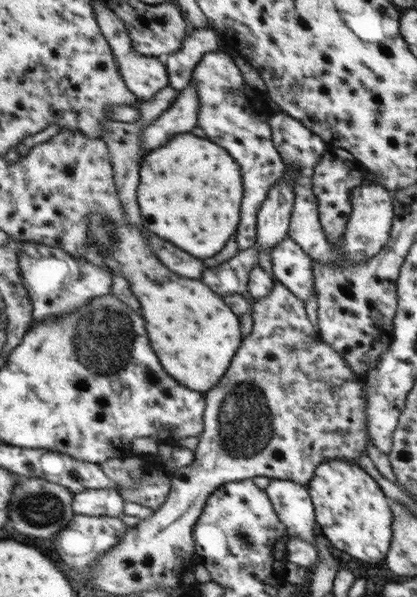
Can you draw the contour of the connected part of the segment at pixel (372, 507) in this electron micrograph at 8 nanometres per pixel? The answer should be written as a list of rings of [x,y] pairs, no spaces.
[[[326,460],[309,482],[314,512],[322,534],[329,544],[349,556],[377,564],[386,558],[393,542],[393,507],[377,482],[351,460]]]

